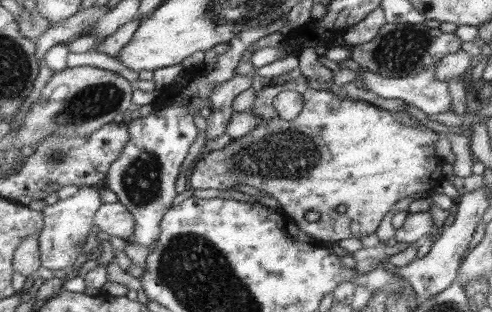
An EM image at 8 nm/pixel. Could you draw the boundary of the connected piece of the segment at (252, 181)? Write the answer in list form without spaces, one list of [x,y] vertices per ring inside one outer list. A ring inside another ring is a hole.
[[[295,73],[286,84],[270,84],[256,92],[256,101],[249,109],[262,117],[262,123],[245,136],[232,139],[230,144],[212,150],[202,160],[195,161],[188,172],[188,188],[226,190],[236,184],[248,184],[276,198],[284,213],[310,238],[329,244],[348,244],[376,233],[378,224],[398,200],[416,192],[436,190],[436,186],[444,180],[444,164],[440,164],[434,154],[434,144],[440,135],[426,126],[405,127],[396,120],[392,111],[346,95],[343,98],[339,100],[330,90],[312,90],[308,87],[307,78],[300,73]],[[284,90],[294,90],[302,96],[303,107],[294,120],[284,120],[272,106],[274,98]],[[340,204],[346,206],[342,212],[338,211]],[[307,212],[320,212],[320,219],[308,221],[305,218]]]

